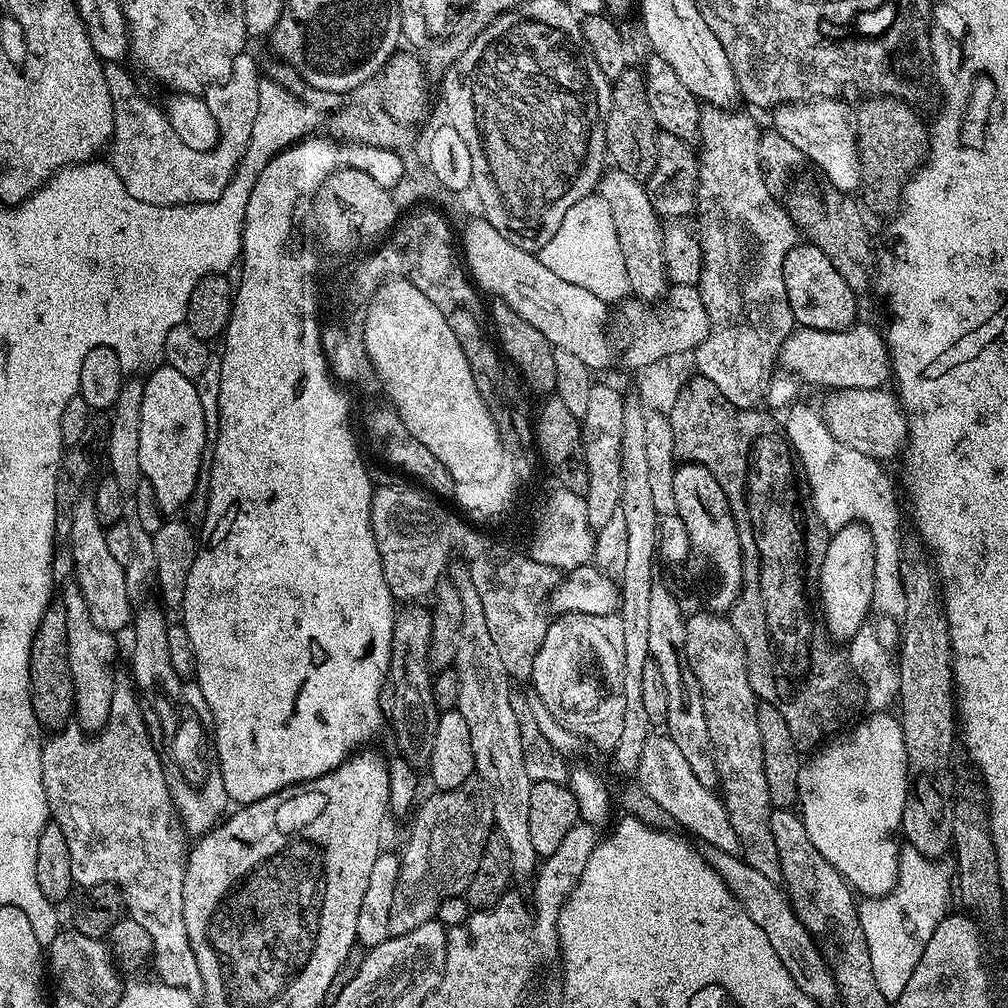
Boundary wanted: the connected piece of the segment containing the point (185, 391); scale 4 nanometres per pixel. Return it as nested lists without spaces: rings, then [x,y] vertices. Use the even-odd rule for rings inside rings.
[[[153,367],[153,372],[144,380],[138,462],[141,477],[154,486],[160,511],[176,514],[195,494],[196,483],[199,480],[201,483],[202,469],[206,464],[206,449],[210,444],[210,428],[208,432],[204,404],[200,401],[199,390],[196,389],[197,381],[186,378],[186,374],[178,374],[178,370],[173,368],[159,367]]]

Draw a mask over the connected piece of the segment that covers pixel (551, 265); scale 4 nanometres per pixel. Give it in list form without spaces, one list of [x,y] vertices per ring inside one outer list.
[[[593,194],[574,202],[562,218],[562,226],[554,233],[554,238],[546,242],[539,250],[542,266],[547,266],[553,274],[598,294],[605,302],[620,300],[629,295],[626,278],[626,262],[622,262],[622,249],[618,247],[618,233],[614,231],[614,218],[610,215],[610,206],[599,194]]]

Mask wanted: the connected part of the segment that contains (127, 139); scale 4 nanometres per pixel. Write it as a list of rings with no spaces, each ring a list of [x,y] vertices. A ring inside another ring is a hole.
[[[248,50],[239,52],[232,60],[232,72],[228,75],[228,79],[213,84],[203,93],[202,99],[208,103],[210,114],[214,114],[214,122],[218,122],[220,131],[220,141],[211,152],[190,150],[190,146],[186,146],[180,141],[178,134],[174,134],[165,111],[151,104],[140,93],[140,88],[132,81],[131,74],[122,68],[124,66],[118,62],[104,64],[106,86],[110,86],[110,98],[114,106],[114,130],[106,149],[106,160],[112,165],[114,174],[122,178],[122,186],[126,186],[126,190],[130,190],[130,194],[134,194],[138,202],[150,202],[150,206],[169,208],[175,204],[208,204],[211,200],[218,200],[223,196],[226,186],[236,172],[236,167],[240,165],[242,154],[246,154],[246,146],[254,130],[254,117],[258,114],[258,86],[262,73],[250,52]]]

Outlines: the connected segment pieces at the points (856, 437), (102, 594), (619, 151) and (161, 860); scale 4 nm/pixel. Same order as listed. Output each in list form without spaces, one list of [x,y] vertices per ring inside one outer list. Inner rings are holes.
[[[887,387],[870,390],[842,388],[831,393],[832,396],[822,407],[822,415],[830,434],[838,438],[850,450],[859,450],[870,458],[889,462],[905,451],[908,443],[908,416],[900,405],[897,393],[888,392]]]
[[[85,498],[78,502],[72,515],[72,525],[66,544],[72,547],[72,564],[76,567],[74,579],[86,598],[90,618],[94,618],[94,622],[102,630],[120,634],[124,627],[127,629],[133,623],[134,608],[128,599],[124,565],[114,562],[110,549],[106,547],[104,529],[96,521],[92,499]]]
[[[630,66],[618,79],[611,81],[611,85],[610,114],[606,118],[607,159],[615,167],[630,174],[630,178],[646,182],[650,174],[654,174],[658,129],[654,114],[650,114],[650,98],[646,98],[643,71],[639,67]]]
[[[117,686],[114,690],[114,698],[110,706],[110,714],[103,728],[95,734],[85,734],[79,727],[69,726],[63,730],[57,731],[55,734],[43,741],[42,744],[42,786],[46,790],[46,802],[51,819],[58,826],[62,826],[62,834],[66,834],[66,846],[70,849],[70,874],[73,881],[81,889],[90,886],[98,886],[99,884],[115,884],[124,896],[124,907],[127,915],[134,922],[138,922],[138,926],[142,926],[142,930],[146,930],[146,934],[150,934],[152,939],[152,950],[154,953],[154,972],[161,980],[168,984],[173,984],[179,988],[185,988],[192,997],[203,997],[202,990],[202,974],[198,974],[198,958],[194,958],[194,950],[190,946],[190,934],[186,934],[186,918],[184,917],[184,907],[182,906],[182,888],[184,886],[184,864],[188,858],[189,849],[184,848],[184,840],[186,841],[186,833],[183,824],[180,823],[180,817],[176,814],[176,807],[172,805],[172,790],[170,787],[170,779],[164,773],[164,764],[160,761],[160,756],[156,753],[156,744],[154,739],[148,732],[147,723],[144,720],[145,709],[140,708],[140,704],[136,701],[137,689],[130,686]]]

